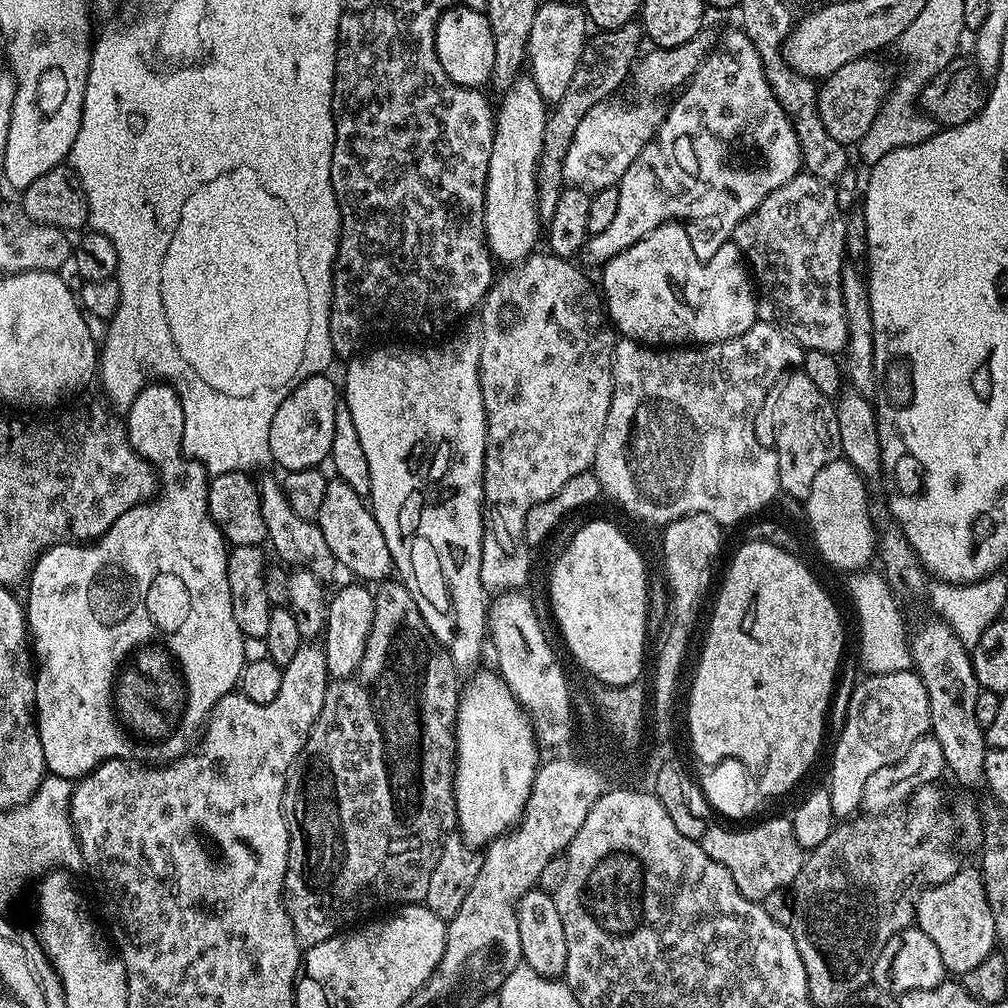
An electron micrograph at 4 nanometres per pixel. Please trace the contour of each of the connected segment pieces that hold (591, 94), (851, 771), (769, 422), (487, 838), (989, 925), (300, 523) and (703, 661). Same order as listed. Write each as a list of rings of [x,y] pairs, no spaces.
[[[639,21],[626,23],[625,26],[605,29],[591,35],[589,42],[582,52],[582,58],[578,64],[578,69],[574,72],[570,84],[566,88],[566,92],[562,98],[549,111],[548,120],[545,129],[545,137],[542,146],[542,158],[539,159],[539,170],[536,173],[536,185],[539,187],[539,212],[543,221],[549,220],[554,209],[558,204],[558,198],[565,185],[564,166],[566,153],[570,150],[570,143],[573,142],[574,133],[578,130],[578,125],[585,118],[586,114],[598,104],[605,103],[623,83],[627,83],[632,72],[633,64],[636,62],[640,49],[638,46],[644,42],[643,25]]]
[[[877,672],[867,677],[852,692],[848,709],[844,712],[844,725],[832,752],[832,769],[828,772],[826,787],[830,794],[832,815],[848,818],[860,808],[862,789],[866,778],[882,766],[898,762],[918,742],[932,730],[930,718],[930,698],[922,678],[915,672]]]
[[[803,370],[787,373],[775,388],[768,391],[762,410],[758,410],[756,437],[761,446],[772,449],[776,456],[780,492],[800,502],[807,501],[810,486],[814,478],[818,478],[818,470],[842,456],[835,403],[806,378]]]
[[[499,671],[475,673],[476,680],[472,684],[465,683],[460,693],[460,701],[456,707],[456,763],[454,765],[454,790],[456,791],[456,822],[458,825],[458,835],[463,838],[467,844],[473,846],[487,846],[492,841],[497,840],[499,836],[504,835],[509,828],[513,827],[520,821],[524,814],[524,807],[530,798],[532,783],[536,777],[536,769],[542,763],[541,745],[536,738],[536,731],[532,728],[532,722],[524,707],[518,703],[515,694],[512,693],[510,686],[500,677]]]
[[[961,867],[949,880],[925,887],[916,898],[915,927],[924,931],[926,938],[931,938],[942,954],[945,973],[957,972],[963,978],[978,962],[993,955],[997,947],[994,918],[986,902],[984,880],[975,867]]]
[[[272,476],[259,477],[256,480],[256,488],[260,491],[262,522],[266,522],[268,531],[267,543],[272,544],[273,550],[281,556],[279,559],[288,566],[307,568],[322,581],[331,581],[331,576],[338,572],[338,565],[334,554],[330,554],[330,546],[326,546],[326,537],[323,536],[315,520],[298,518],[294,506],[290,506],[286,498],[283,483],[277,477],[276,480]]]
[[[740,544],[742,550],[740,551],[740,556],[738,557],[738,562],[733,564],[732,576],[727,582],[724,583],[724,597],[718,600],[718,607],[716,608],[716,620],[714,622],[714,627],[710,629],[710,634],[706,634],[702,639],[702,642],[708,646],[708,652],[699,655],[696,660],[696,677],[692,680],[692,693],[686,696],[687,701],[687,735],[686,740],[690,745],[690,752],[692,750],[693,754],[701,760],[701,765],[707,766],[710,764],[717,764],[723,760],[737,760],[742,762],[742,766],[745,770],[752,775],[752,779],[756,781],[757,786],[760,787],[761,793],[765,797],[768,796],[780,796],[783,792],[788,792],[804,775],[808,772],[808,767],[816,760],[816,755],[820,752],[820,743],[824,740],[824,719],[828,716],[828,703],[832,700],[832,687],[836,684],[836,671],[840,668],[840,655],[844,652],[844,624],[840,621],[840,612],[836,609],[836,604],[834,601],[828,597],[828,592],[823,588],[822,585],[816,581],[816,576],[799,560],[796,556],[791,556],[793,553],[786,548],[779,548],[778,546],[772,545],[771,548],[763,548],[762,546],[754,546],[753,548],[745,548],[743,544]]]

